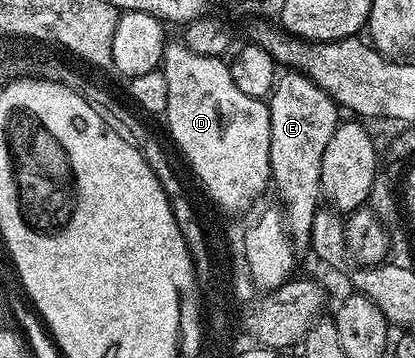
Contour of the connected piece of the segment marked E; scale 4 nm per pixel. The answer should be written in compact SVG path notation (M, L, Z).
M299 72L281 73L267 104L270 112L271 185L274 190L276 186L276 194L280 197L284 228L293 247L300 252L307 251L311 247L311 225L318 209L316 198L318 202L321 197L322 155L326 152L326 144L330 144L330 136L334 136L342 121L342 114L330 95Z

